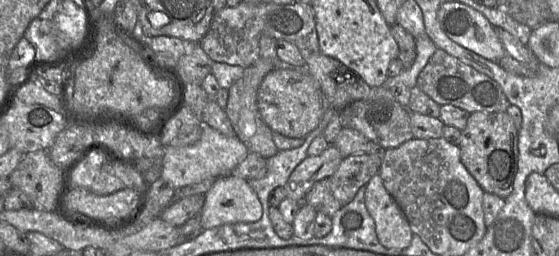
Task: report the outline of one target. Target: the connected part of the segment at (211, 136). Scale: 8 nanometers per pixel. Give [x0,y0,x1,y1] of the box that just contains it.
[161,124,248,191]

